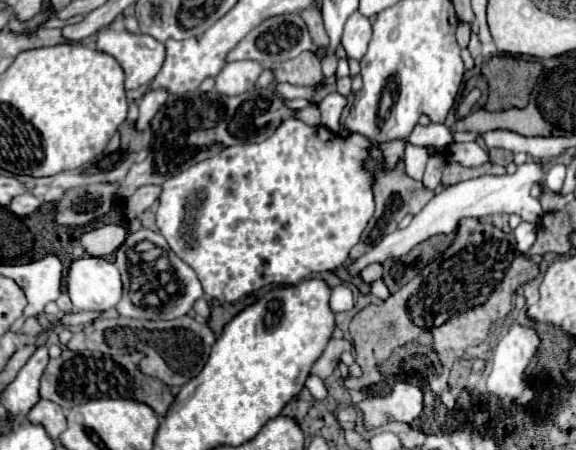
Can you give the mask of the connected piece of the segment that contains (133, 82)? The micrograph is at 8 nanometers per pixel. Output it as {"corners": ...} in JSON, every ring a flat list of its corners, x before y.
{"corners":[[106,27,98,33,96,49,118,59,126,73,126,91,148,85,164,63,164,45,144,33]]}

